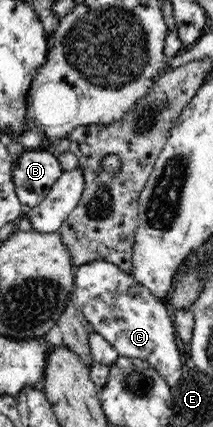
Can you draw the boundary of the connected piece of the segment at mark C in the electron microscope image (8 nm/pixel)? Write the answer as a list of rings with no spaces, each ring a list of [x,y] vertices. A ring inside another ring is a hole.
[[[94,260],[76,268],[75,288],[72,298],[79,304],[92,331],[110,343],[118,351],[118,356],[145,360],[171,387],[182,378],[182,356],[176,345],[174,322],[162,301],[154,298],[148,288],[140,284],[132,274],[123,272],[107,261]]]

